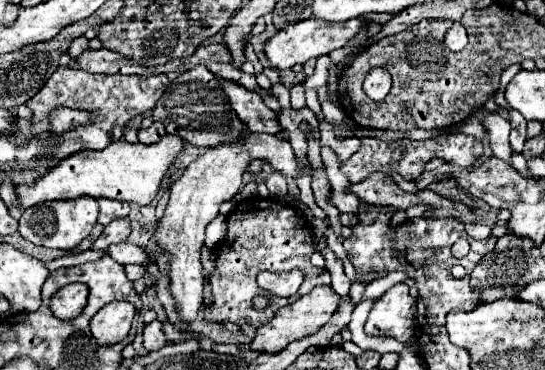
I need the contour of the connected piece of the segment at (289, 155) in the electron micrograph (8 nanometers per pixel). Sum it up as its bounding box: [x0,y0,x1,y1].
[246,134,312,176]

